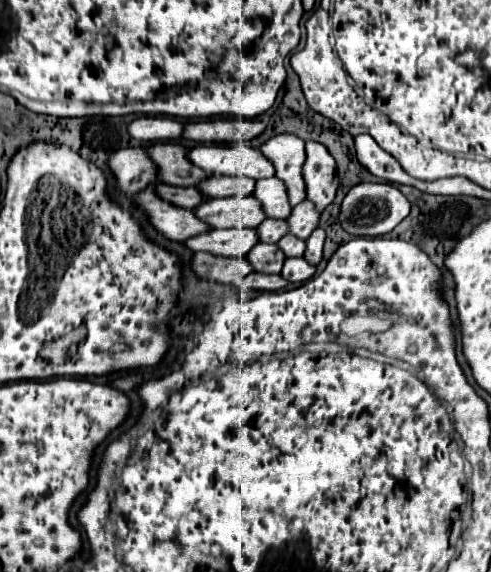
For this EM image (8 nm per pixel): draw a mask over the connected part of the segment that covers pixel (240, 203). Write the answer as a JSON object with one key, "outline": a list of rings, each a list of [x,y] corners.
{"outline":[[[253,196],[211,198],[195,208],[195,216],[213,228],[257,228],[267,218]]]}

